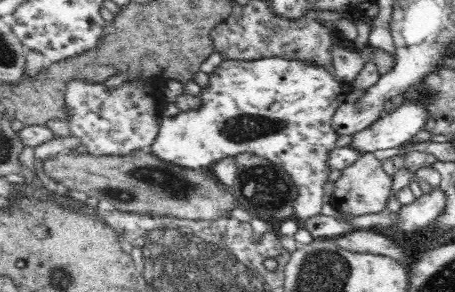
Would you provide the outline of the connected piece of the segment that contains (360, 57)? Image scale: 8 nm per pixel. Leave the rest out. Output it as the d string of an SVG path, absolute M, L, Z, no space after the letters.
M333 43L331 55L333 55L332 69L335 80L343 85L351 85L355 76L359 74L359 70L363 68L363 64L372 61L374 50L375 48L368 44L362 51L353 56L350 52L346 52Z

